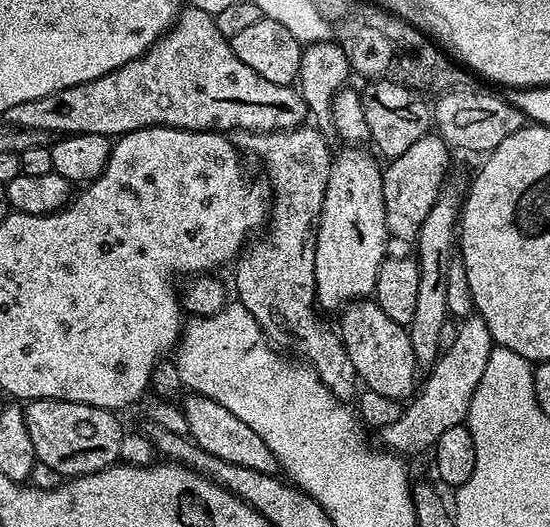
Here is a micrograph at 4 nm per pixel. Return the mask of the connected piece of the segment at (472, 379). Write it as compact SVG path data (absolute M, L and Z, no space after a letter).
M471 314L461 321L456 342L452 342L452 350L442 352L429 369L430 377L426 380L422 396L420 392L403 407L398 422L381 429L380 436L386 443L383 445L395 454L422 452L425 448L427 451L433 449L444 430L452 430L452 426L463 423L470 412L472 394L476 394L476 386L480 386L480 378L484 378L484 366L495 346L482 316Z

